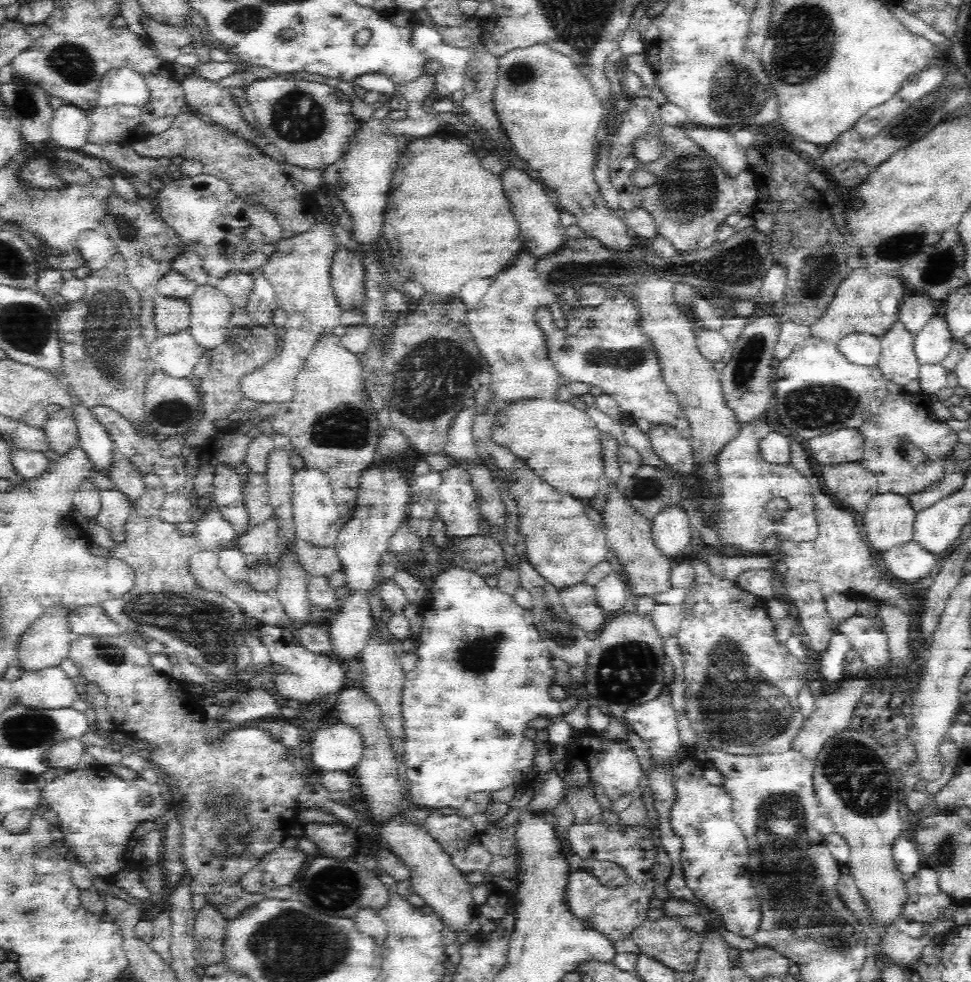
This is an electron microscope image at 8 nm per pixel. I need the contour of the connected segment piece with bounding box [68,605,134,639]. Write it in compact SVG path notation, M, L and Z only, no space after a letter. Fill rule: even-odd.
M101 605L82 606L68 614L70 621L70 631L74 636L90 635L104 636L124 633L130 638L134 638L134 633L125 631L118 622L106 615L106 611Z

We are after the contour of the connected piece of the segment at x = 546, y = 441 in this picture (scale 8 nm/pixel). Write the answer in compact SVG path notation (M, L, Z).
M526 398L504 404L491 416L489 439L528 464L536 476L560 494L590 500L604 477L601 433L578 402Z

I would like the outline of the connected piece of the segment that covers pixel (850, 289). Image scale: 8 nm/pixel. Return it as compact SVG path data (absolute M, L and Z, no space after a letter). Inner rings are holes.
M858 268L854 274L850 274L850 278L846 278L846 282L842 282L828 310L811 327L811 336L828 342L838 342L838 338L854 333L874 334L880 338L898 321L903 300L904 286L898 278L886 272L870 274L868 268Z

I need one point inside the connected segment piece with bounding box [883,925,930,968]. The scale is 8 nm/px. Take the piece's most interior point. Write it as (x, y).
(900, 948)

